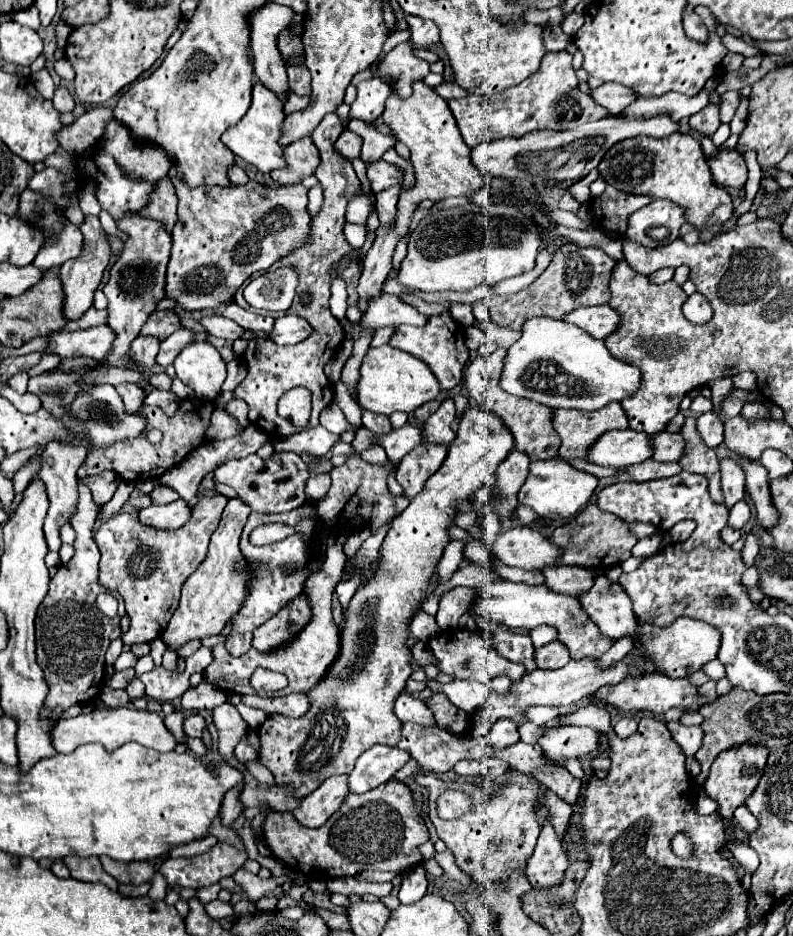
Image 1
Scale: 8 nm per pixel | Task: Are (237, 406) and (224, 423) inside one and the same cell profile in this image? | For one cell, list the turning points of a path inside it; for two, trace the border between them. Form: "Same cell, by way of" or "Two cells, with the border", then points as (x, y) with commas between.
Two cells, with the border (224, 409), (231, 417), (235, 418), (235, 421), (239, 423), (239, 427), (242, 430)

